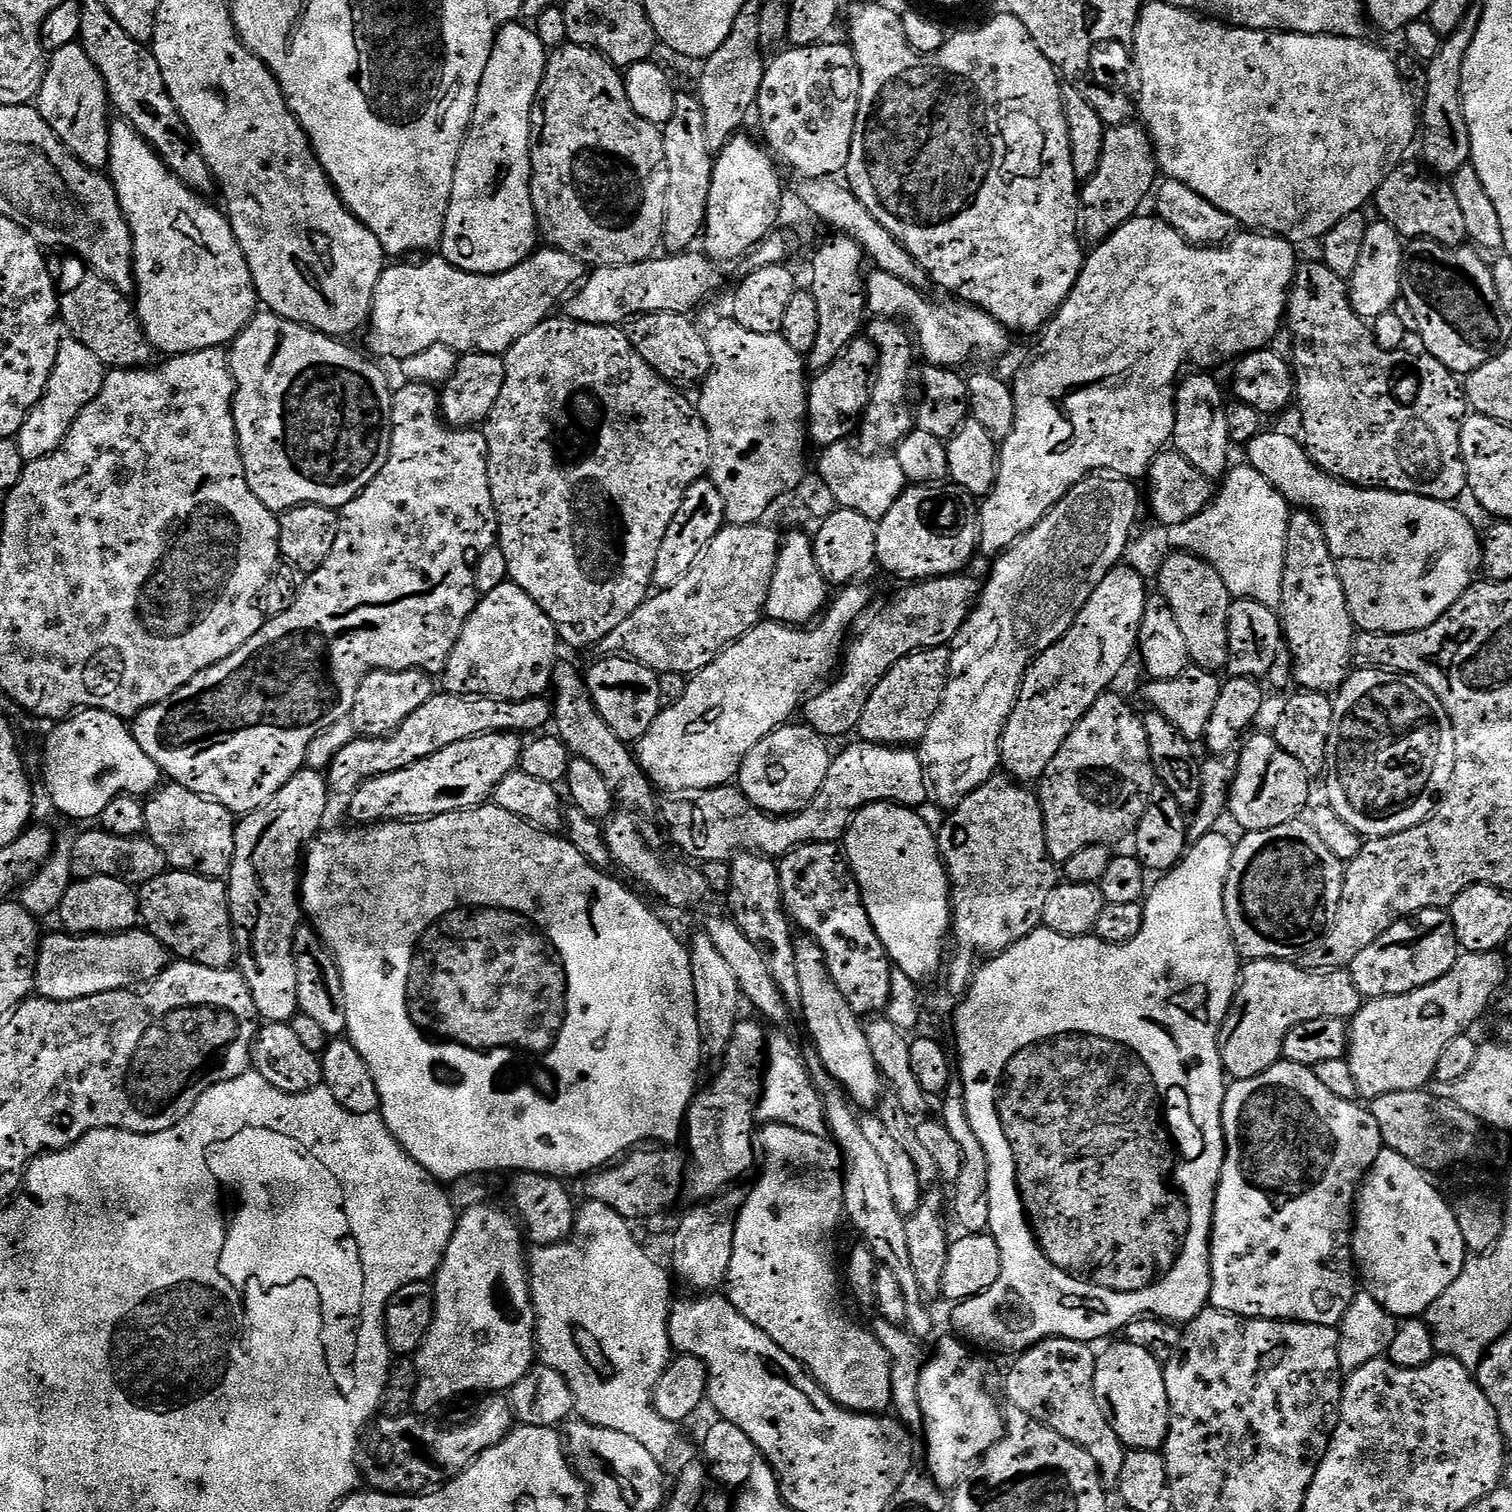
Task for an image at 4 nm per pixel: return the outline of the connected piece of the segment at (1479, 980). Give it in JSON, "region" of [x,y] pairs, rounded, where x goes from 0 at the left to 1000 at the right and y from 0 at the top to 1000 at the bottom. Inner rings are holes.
{"region":[[[991,629],[968,630],[964,632],[962,639],[956,646],[938,655],[900,663],[899,669],[893,675],[890,700],[893,708],[896,708],[896,716],[898,716],[899,725],[903,728],[907,729],[923,722],[938,722],[948,716],[954,694],[956,694],[956,691],[962,689],[962,687],[969,685],[973,677],[978,677],[979,671],[986,665],[987,661],[993,658],[992,653],[997,646],[997,640],[992,632]]]}

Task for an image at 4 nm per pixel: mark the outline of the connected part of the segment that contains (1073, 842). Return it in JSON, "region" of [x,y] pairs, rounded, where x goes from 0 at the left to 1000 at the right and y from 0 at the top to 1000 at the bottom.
{"region":[[[738,456],[731,458],[712,478],[705,491],[702,491],[700,499],[694,501],[694,507],[692,507],[690,513],[687,517],[687,526],[692,549],[692,562],[696,571],[702,573],[708,567],[710,567],[713,562],[718,562],[718,560],[735,559],[735,556],[740,553],[743,553],[745,550],[746,552],[751,551],[751,544],[755,541],[762,526],[762,522],[765,521],[765,519],[755,472],[751,472]]]}

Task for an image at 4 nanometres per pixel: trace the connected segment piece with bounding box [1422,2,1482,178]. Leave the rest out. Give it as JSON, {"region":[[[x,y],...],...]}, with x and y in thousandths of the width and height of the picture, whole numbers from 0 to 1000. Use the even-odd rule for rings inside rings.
{"region":[[[975,1],[972,3],[966,19],[962,22],[954,24],[951,36],[949,36],[948,38],[943,42],[944,48],[943,65],[940,69],[940,73],[942,73],[942,77],[940,74],[940,93],[942,90],[942,106],[941,108],[948,114],[953,114],[953,115],[950,114],[953,117],[960,118],[963,114],[971,110],[974,104],[971,76],[968,75],[967,63],[967,44],[970,41],[970,33],[972,33],[972,28],[975,28],[979,7],[978,2]]]}

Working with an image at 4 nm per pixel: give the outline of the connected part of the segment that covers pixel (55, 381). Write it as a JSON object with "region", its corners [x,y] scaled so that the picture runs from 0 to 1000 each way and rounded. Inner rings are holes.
{"region":[[[47,224],[40,224],[33,253],[30,253],[28,263],[21,269],[17,279],[15,279],[13,286],[9,290],[17,306],[30,303],[42,294],[46,282],[49,282],[49,276],[52,276],[52,274],[54,274],[54,271],[57,271],[57,269],[65,263],[65,258],[67,258],[69,248],[69,240],[58,229],[54,229],[54,226]]]}

